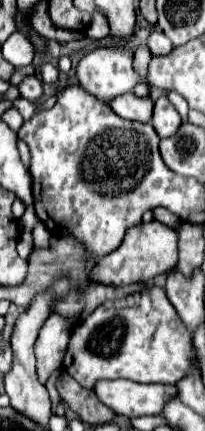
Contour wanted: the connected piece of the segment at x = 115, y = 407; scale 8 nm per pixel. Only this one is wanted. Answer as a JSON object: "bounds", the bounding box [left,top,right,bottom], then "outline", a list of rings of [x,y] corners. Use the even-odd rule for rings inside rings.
{"bounds":[94,379,176,415],"outline":[[[102,379],[94,385],[96,397],[116,415],[160,415],[164,403],[176,395],[174,385],[140,385],[130,379]]]}

